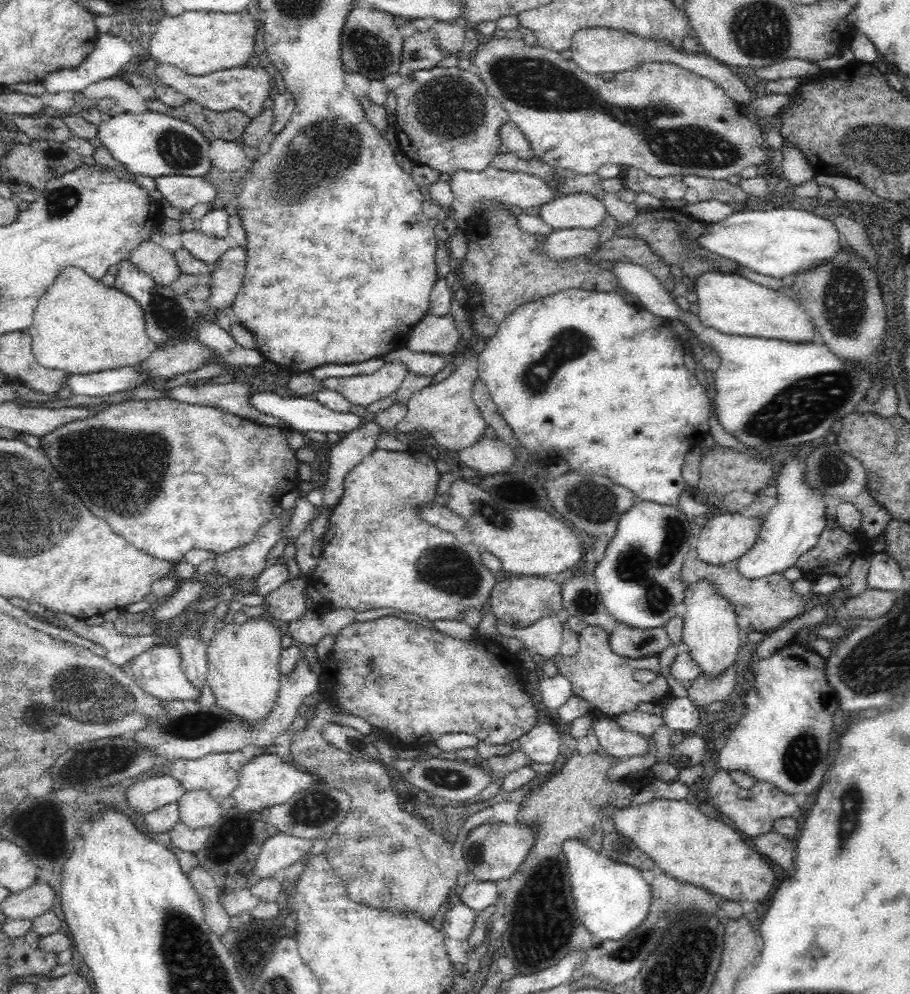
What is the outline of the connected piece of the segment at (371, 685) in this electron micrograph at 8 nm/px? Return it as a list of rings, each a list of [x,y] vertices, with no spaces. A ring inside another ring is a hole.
[[[389,615],[344,627],[335,635],[332,658],[338,711],[360,717],[380,733],[387,732],[406,744],[415,740],[426,742],[426,738],[430,742],[446,733],[463,732],[491,745],[508,745],[517,743],[538,722],[538,711],[517,671],[520,662],[517,655],[510,654],[496,641],[458,639],[436,628],[423,628]]]

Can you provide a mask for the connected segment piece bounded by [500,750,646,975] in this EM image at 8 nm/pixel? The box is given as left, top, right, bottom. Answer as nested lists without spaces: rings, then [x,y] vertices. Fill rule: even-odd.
[[[576,750],[568,756],[568,760],[562,764],[559,772],[554,773],[547,782],[530,789],[520,804],[517,822],[532,826],[537,840],[529,849],[528,856],[525,857],[520,868],[508,879],[507,888],[502,892],[500,898],[501,902],[505,904],[504,920],[508,926],[508,930],[502,936],[504,956],[508,956],[514,962],[514,968],[520,972],[520,975],[536,974],[540,970],[546,970],[546,968],[558,964],[564,956],[572,951],[588,951],[592,948],[592,935],[579,919],[575,900],[571,893],[571,885],[568,883],[569,872],[563,844],[566,840],[577,839],[592,850],[600,851],[605,833],[602,829],[602,821],[605,819],[603,808],[608,806],[622,808],[631,804],[633,796],[644,786],[646,780],[624,778],[611,780],[608,778],[608,769],[613,767],[617,760],[618,758],[610,756],[606,752],[599,753],[597,750],[593,750],[582,754]]]

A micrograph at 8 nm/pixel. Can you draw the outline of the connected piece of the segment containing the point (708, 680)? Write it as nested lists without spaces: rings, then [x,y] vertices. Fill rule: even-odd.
[[[736,661],[719,676],[701,675],[693,681],[692,687],[688,690],[688,698],[698,708],[706,707],[712,702],[718,702],[718,700],[726,700],[734,690],[736,677],[741,669],[741,664]]]

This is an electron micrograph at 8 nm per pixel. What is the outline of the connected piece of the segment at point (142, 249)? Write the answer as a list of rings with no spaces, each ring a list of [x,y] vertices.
[[[151,240],[135,248],[128,259],[162,286],[169,286],[181,275],[175,256]]]

